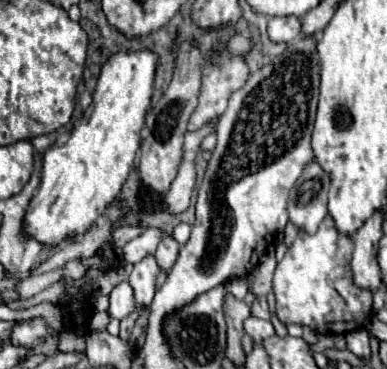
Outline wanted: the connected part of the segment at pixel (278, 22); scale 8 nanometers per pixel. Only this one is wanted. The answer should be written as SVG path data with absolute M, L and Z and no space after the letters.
M272 17L268 21L268 37L272 41L284 41L284 43L290 43L294 41L296 37L300 37L302 31L298 31L298 23L302 23L300 17Z

